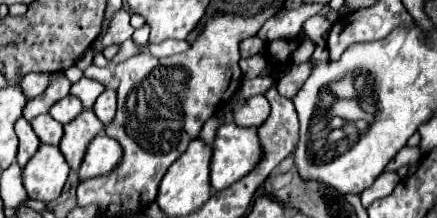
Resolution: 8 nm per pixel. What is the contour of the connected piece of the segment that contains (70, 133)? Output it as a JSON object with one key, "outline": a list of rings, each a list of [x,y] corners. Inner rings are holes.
{"outline":[[[84,109],[76,119],[64,125],[64,137],[60,141],[60,151],[64,153],[72,171],[80,167],[88,143],[104,129],[104,123],[94,115],[92,109]]]}

